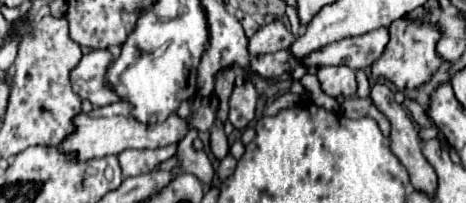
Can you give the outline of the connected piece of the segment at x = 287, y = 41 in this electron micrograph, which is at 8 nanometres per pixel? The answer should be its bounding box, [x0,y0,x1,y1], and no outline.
[248,20,294,56]

